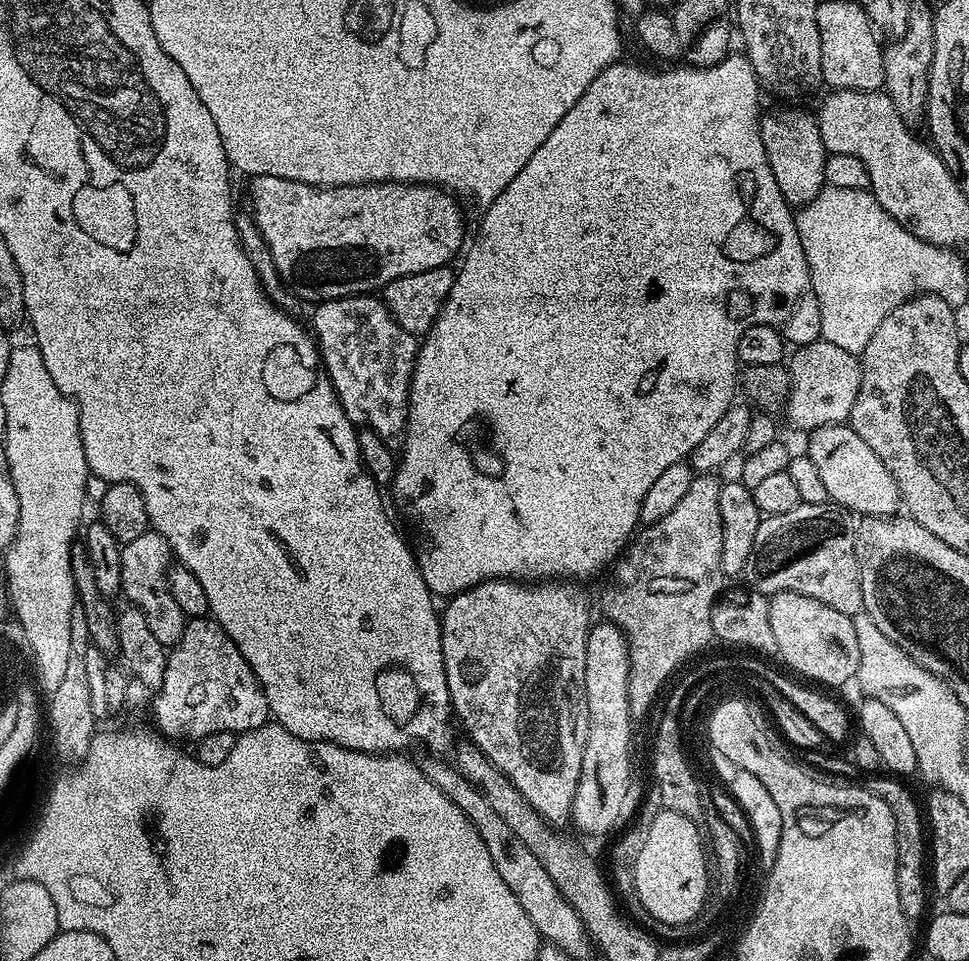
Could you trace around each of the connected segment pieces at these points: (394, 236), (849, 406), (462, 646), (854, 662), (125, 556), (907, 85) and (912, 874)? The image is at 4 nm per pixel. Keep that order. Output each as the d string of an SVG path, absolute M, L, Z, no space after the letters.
M253 176L250 183L252 220L273 254L274 264L281 278L304 302L323 302L379 293L398 278L451 265L451 260L457 259L458 253L466 244L464 216L456 205L457 197L430 184L385 182L319 188L294 182L290 178L273 176Z
M819 339L809 344L799 345L795 349L796 357L790 363L790 375L792 378L792 389L788 391L788 420L796 428L811 430L821 428L827 424L843 424L849 419L854 410L854 402L858 398L858 390L862 382L864 369L857 353L841 350L839 346L834 346L834 342L826 342Z
M487 580L484 584L474 586L465 592L451 597L448 604L443 605L440 621L440 637L442 638L442 658L446 670L448 693L452 699L452 711L464 723L467 739L482 750L482 754L508 781L519 790L522 798L530 802L530 806L547 824L561 826L572 819L572 803L578 790L578 782L582 774L582 754L584 746L581 733L576 733L576 716L572 713L572 704L579 705L584 694L584 671L586 670L586 642L588 630L594 617L588 609L588 596L572 582L517 582L515 580Z
M780 592L771 597L768 609L770 630L774 630L776 652L797 672L797 677L820 686L856 680L860 655L851 616L842 614L814 598L806 598L793 592Z
M149 530L143 532L139 538L134 538L134 542L123 544L120 557L122 558L120 592L128 599L125 601L131 607L142 610L142 614L146 614L146 622L150 626L150 631L154 633L154 638L158 638L158 642L165 646L177 644L184 633L186 617L178 602L174 602L174 594L170 594L168 585L168 573L174 564L170 542L166 542L162 534Z
M909 7L908 25L900 36L884 48L884 87L883 91L894 102L898 114L910 126L923 121L928 107L928 71L932 65L934 52L933 9Z
M876 774L867 781L868 791L874 793L886 806L890 806L890 814L894 814L896 823L896 841L898 842L898 902L902 906L902 914L909 926L916 926L920 919L923 921L924 907L928 904L930 893L930 876L926 871L926 824L922 819L922 808L916 805L912 792L907 788L907 783L893 778L891 775Z

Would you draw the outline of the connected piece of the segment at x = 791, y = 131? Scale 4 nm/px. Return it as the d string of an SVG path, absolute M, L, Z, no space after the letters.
M782 108L761 117L760 133L768 165L788 204L796 208L808 204L825 187L825 158L828 155L815 117L796 108Z

